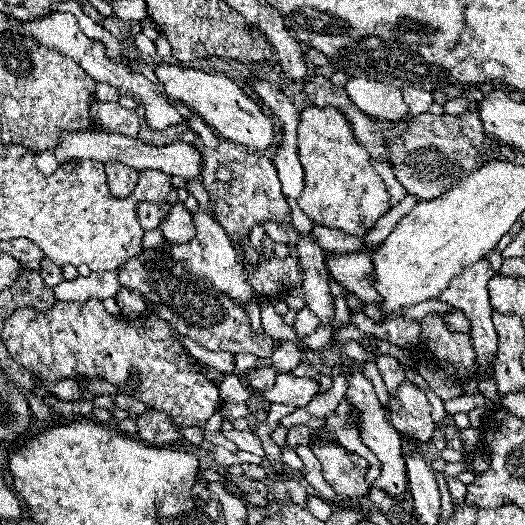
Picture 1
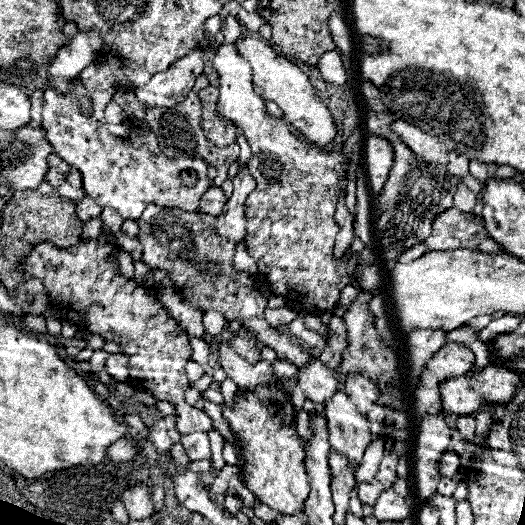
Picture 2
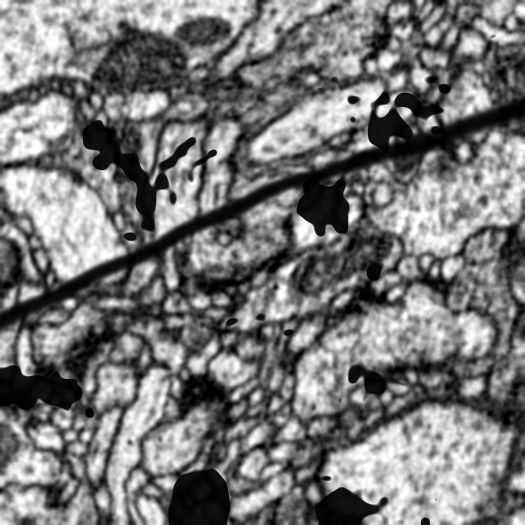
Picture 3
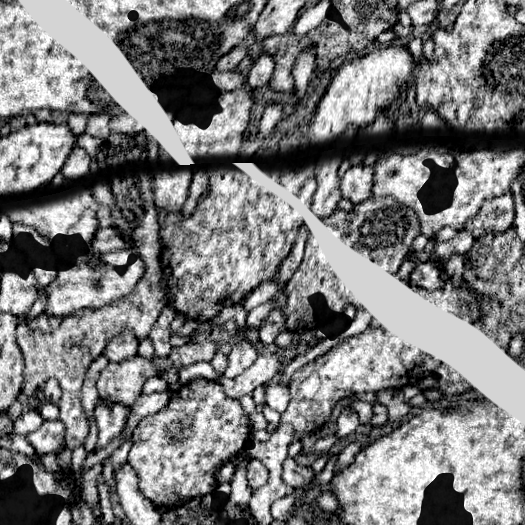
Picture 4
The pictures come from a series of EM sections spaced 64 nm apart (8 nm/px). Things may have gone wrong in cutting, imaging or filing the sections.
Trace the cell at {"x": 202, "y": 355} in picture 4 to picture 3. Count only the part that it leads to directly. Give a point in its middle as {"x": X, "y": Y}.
{"x": 301, "y": 287}

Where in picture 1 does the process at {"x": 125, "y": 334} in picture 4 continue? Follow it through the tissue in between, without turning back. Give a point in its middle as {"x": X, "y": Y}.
{"x": 392, "y": 375}

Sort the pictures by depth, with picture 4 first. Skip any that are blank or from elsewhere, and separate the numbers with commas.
4, 2, 3, 1

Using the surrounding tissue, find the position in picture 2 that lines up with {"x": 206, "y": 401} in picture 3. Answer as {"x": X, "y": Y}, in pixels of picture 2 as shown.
{"x": 266, "y": 414}

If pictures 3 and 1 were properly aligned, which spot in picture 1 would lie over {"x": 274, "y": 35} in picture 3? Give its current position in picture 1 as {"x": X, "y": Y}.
{"x": 244, "y": 17}

